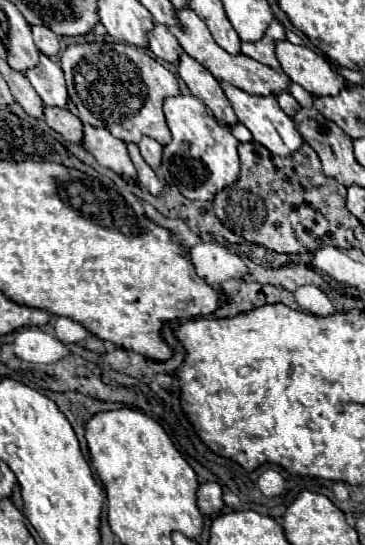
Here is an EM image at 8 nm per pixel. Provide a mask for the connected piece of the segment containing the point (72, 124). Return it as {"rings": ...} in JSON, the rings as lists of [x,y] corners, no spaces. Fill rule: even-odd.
{"rings":[[[43,107],[45,121],[49,127],[53,127],[63,139],[71,143],[81,143],[83,139],[83,123],[69,111],[69,109],[59,109],[59,107]]]}

